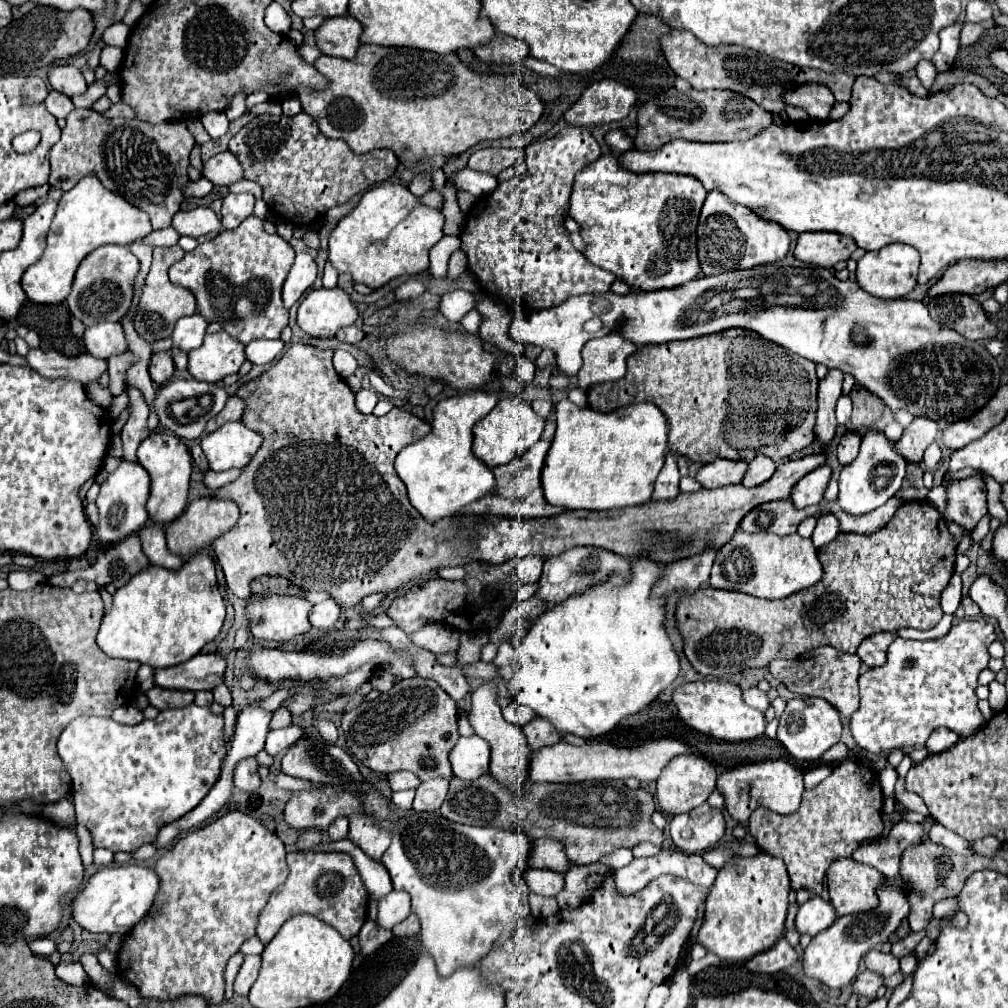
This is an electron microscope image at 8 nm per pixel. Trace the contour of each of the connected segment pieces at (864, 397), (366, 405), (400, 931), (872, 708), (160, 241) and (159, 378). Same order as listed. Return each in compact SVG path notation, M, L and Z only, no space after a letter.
M855 384L855 388L851 390L849 398L853 400L853 416L851 416L853 426L875 424L881 418L885 404L883 404L883 400L873 396L867 388Z
M359 390L357 392L357 410L361 414L371 414L375 404L377 404L377 394L373 390Z
M411 914L401 924L397 924L393 928L393 934L399 936L399 938L403 938L403 936L415 936L415 934L419 934L419 928L421 928L419 926L419 918L415 914Z
M959 620L957 624L953 624L949 634L939 640L913 642L897 638L887 650L887 662L883 666L869 668L859 678L861 708L851 716L851 732L859 748L873 754L889 754L895 748L909 752L925 746L929 734L939 726L955 730L961 738L979 732L979 728L985 726L985 718L977 708L977 676L987 668L987 662L991 658L987 648L995 638L997 634L993 624L985 620Z
M173 226L153 230L149 236L143 238L143 242L147 246L173 246L173 244L177 244L177 240L179 240L179 234L177 234L177 230Z
M157 352L151 356L151 364L149 364L149 374L151 374L151 380L155 384L165 384L171 374L175 370L175 364L173 364L173 358L169 352Z

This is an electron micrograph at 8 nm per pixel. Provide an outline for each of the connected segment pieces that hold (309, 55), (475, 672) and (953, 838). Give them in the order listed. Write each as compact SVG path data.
M301 44L301 46L297 46L297 52L299 52L299 56L301 56L307 64L313 64L313 62L321 56L321 52L319 52L317 46L305 46L305 44Z
M479 660L479 662L471 664L471 666L467 666L467 668L465 668L465 674L467 674L467 676L473 676L473 678L489 680L489 678L497 676L497 670L499 670L499 666L495 666L493 662L485 664L485 662L481 662L481 660Z
M933 822L933 826L929 828L929 832L927 832L927 838L931 840L931 842L939 842L939 844L943 844L943 846L947 846L947 848L953 848L953 852L959 852L959 854L971 854L967 848L969 848L969 842L967 840L963 840L961 836L957 836L955 832L951 832L951 830L947 830L943 824L937 824L937 822Z

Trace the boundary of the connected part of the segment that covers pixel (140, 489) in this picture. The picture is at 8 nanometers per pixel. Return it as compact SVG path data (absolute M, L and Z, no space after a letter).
M121 460L115 472L107 476L107 480L101 484L101 492L97 498L97 508L99 508L99 526L95 528L95 538L99 544L111 544L119 542L135 532L139 532L145 522L149 520L149 514L145 510L145 502L149 498L149 488L151 480L147 470L139 462L129 462Z

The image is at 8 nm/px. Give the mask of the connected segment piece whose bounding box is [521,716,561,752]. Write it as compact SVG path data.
M535 716L535 720L531 720L531 724L525 724L521 728L521 732L525 734L525 738L529 742L529 748L533 752L541 750L543 746L557 744L561 740L561 736L557 734L555 726L551 726L549 720L543 720L541 716Z

